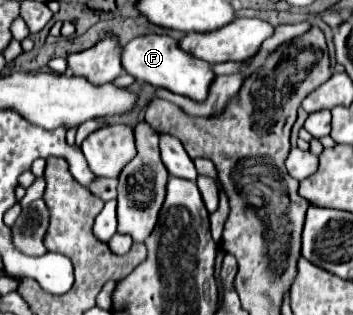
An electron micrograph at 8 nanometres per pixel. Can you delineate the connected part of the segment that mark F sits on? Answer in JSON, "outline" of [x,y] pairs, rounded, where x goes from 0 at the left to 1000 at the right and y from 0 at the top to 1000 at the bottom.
{"outline":[[[416,108],[416,114],[394,114],[371,133],[360,133],[348,146],[348,178],[343,178],[348,216],[360,235],[382,241],[399,260],[416,260],[428,273],[445,279],[467,279],[479,292],[530,305],[552,324],[575,324],[592,298],[592,279],[609,254],[609,229],[598,216],[598,203],[547,184],[541,171],[518,165],[501,140],[501,127],[490,127],[484,114],[456,114],[456,108]]]}

